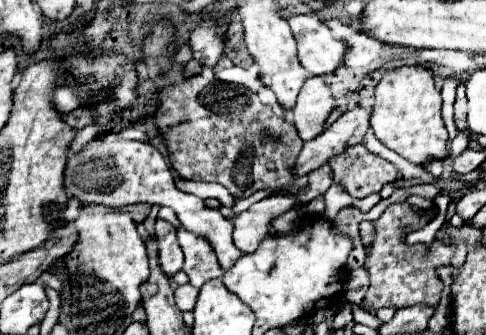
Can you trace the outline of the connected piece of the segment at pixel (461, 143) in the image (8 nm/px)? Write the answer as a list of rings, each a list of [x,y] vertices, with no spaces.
[[[460,131],[458,137],[450,143],[450,159],[456,159],[464,149],[468,147],[468,137],[466,137],[466,131]]]

